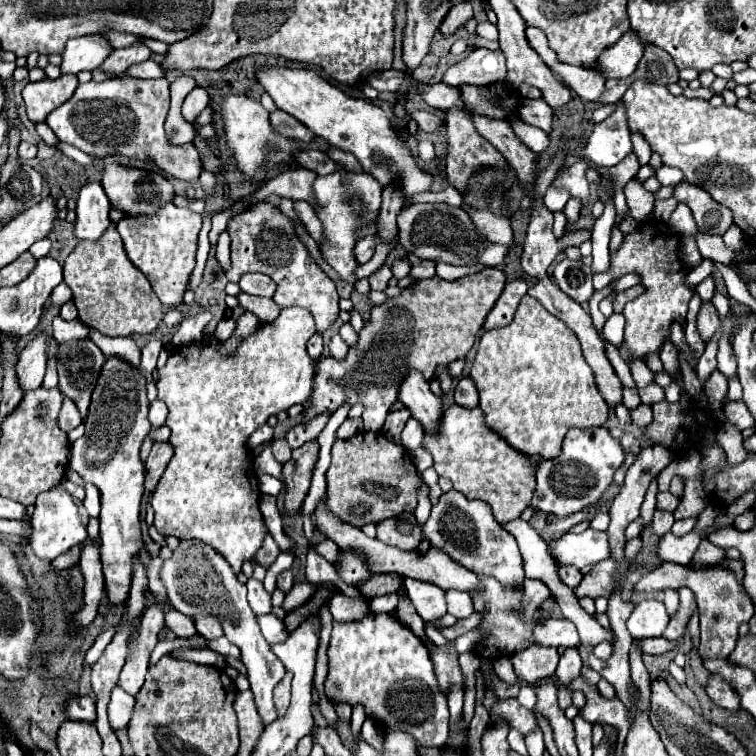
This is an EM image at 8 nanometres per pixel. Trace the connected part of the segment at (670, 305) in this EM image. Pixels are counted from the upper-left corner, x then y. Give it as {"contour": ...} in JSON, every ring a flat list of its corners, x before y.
{"contour":[[645,221,637,231,623,237,621,247,611,253,611,263,619,263,619,279,627,273,637,273,645,287,645,293,628,302,623,309,625,339,619,345,625,363,633,359,645,361,647,355,659,353,663,343,671,339,671,323,679,321,685,325,687,307,695,295,695,285,685,283,689,269,679,265,679,235,661,221]]}

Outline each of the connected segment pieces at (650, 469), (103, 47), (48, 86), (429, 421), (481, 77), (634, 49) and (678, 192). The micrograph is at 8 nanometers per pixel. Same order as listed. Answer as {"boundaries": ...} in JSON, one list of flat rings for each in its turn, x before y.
{"boundaries":[[[651,445,651,447,643,447,643,449,639,451,637,459,633,461,633,465,627,469,627,473,625,473,625,483,623,483,623,487,621,487,621,493,615,497,615,501,613,501,613,505,611,505,611,509,609,509,611,525,609,525,609,529,607,529,607,535,611,537,611,549,613,549,611,557,613,557,613,559,623,561,623,557,625,557,625,555,623,555,623,547,625,547,625,535,623,535,623,531,625,531,625,527,627,527,633,519,639,517,639,507,641,507,643,499,645,499,645,491,647,491,651,479,653,479,661,469,665,469,669,463,671,463,671,453,669,453,669,449,665,449,665,447,661,447,661,445]],[[85,35,67,41,61,57,61,73,81,73,97,69,111,53,111,45,101,35]],[[61,75,59,79,43,79,37,83,27,83,23,89,23,101,27,109,27,117,33,123,45,121,47,113,63,105,73,91,77,89,77,75]],[[411,371,407,375,399,389,399,401,411,411,411,417,423,425,427,435,437,435,443,415,443,403,441,397,431,393,429,383,421,373]],[[475,47,467,59,449,67,441,79,447,85,493,85,505,77,505,57,501,51]],[[629,31,613,47,603,51,595,71,599,71,607,79,629,77,637,69,641,57,643,57,643,45,635,35,635,31]],[[681,181,675,187,675,199,691,209,697,229,701,233,723,235,733,223,731,213,725,205,719,205,711,199,711,195,707,195,705,189,699,189,687,181]]]}

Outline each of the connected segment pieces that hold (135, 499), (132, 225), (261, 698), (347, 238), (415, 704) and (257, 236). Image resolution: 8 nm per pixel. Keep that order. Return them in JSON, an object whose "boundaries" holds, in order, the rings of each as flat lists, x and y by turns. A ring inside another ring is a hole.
{"boundaries":[[[109,357,93,391,89,415,85,421,85,435,71,443,69,469,77,471,85,481,93,483,101,493,99,543,105,575,105,595,111,605,117,607,125,605,129,599,133,557,143,547,139,505,145,491,145,467,139,459,139,447,151,429,147,409,147,389,143,375,139,375,139,369,117,357]],[[165,203,153,217,125,217,117,223,129,261,149,279,159,301,167,307,179,305,187,291,189,275,195,267,197,235,201,229,201,215,191,209,179,209]],[[179,541,179,543,181,547,173,553,171,559,165,561,161,569,161,581,167,589,169,601,177,611,189,617,197,617,197,615,219,617,225,637,241,649,241,663,247,669,247,677,251,683,251,691,255,695,255,705,263,721,263,727,267,727,271,721,277,719,275,705,273,705,273,689,283,679,285,667,271,653,269,643,259,631,255,613,247,603,247,587,237,581,229,563,223,557,219,557,219,553,213,547,201,541]],[[339,165,337,173,331,173,327,177,317,177,313,183,313,191,317,197,319,207,315,209,317,217,323,223,323,237,325,237,325,245,321,247,323,257,329,261,329,265,351,285,357,281,353,277,353,271,357,269,357,261,353,257,353,247,355,247,355,229,361,225,361,219,365,221,373,221,379,207,381,207,381,185,375,181,375,177,371,177,369,173,349,173],[359,195,363,205,367,207,365,215,357,217,351,209,351,197]],[[367,613,363,619,351,623,333,621,333,633,327,657,329,657,329,673,325,679,325,695,331,705,341,705,341,703,347,703,351,707,363,705,367,719,375,719,381,725,395,725,395,729,411,733,411,737,415,737,425,747,445,745,449,735,449,707,447,707,447,697,439,693,439,683,435,681,429,649,395,615]],[[261,201,233,215,227,223,227,231,231,237,231,271,227,273,229,281,239,281,243,273,265,273,277,283,275,303,279,307,301,305,313,313,319,333,329,329,339,315,339,295,335,283,309,255,307,247,295,233,295,225,279,211,279,207]]]}

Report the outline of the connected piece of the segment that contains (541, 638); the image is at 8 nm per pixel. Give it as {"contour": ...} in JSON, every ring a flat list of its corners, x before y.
{"contour":[[547,619,545,623,535,627,533,635,535,635,537,645,553,645,553,647,579,645,579,633,575,625,571,625,571,621,567,619]]}

